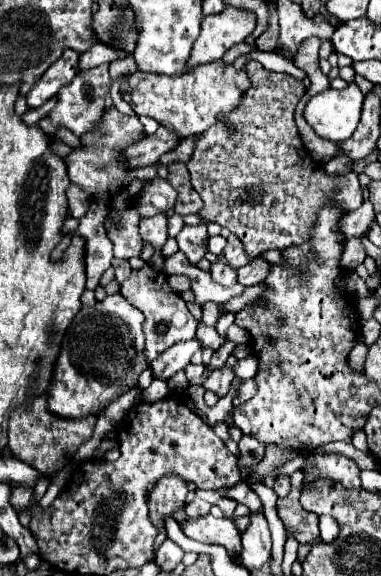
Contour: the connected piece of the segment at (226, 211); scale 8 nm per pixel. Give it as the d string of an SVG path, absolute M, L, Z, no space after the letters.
M252 61L246 65L246 73L252 81L252 87L244 93L242 103L238 111L232 111L228 115L228 125L232 123L234 135L226 131L226 123L220 127L214 125L208 131L204 131L196 143L194 151L186 163L192 179L192 187L198 191L198 195L204 201L204 207L198 211L200 219L204 223L218 223L220 227L230 229L234 233L248 257L256 257L258 253L264 253L268 249L284 249L290 245L288 239L294 239L294 245L300 245L310 239L310 231L314 227L314 219L318 209L326 205L326 197L332 195L334 203L344 211L352 211L360 207L362 203L362 191L358 183L358 175L354 171L346 173L344 177L330 177L324 171L324 165L314 161L308 151L304 149L304 143L298 135L298 127L294 123L294 109L300 101L300 97L306 93L306 87L300 79L286 75L286 73L272 73L266 71L260 63Z

